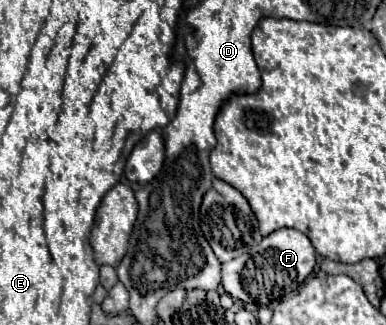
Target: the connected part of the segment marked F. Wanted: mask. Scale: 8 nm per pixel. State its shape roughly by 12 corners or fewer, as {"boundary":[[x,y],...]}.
{"boundary":[[278,229],[222,265],[228,295],[258,307],[292,293],[316,251]]}

